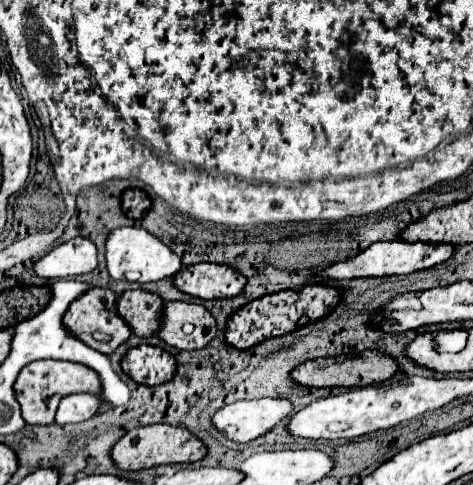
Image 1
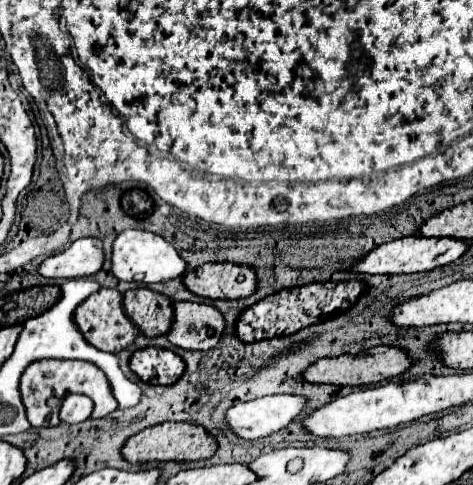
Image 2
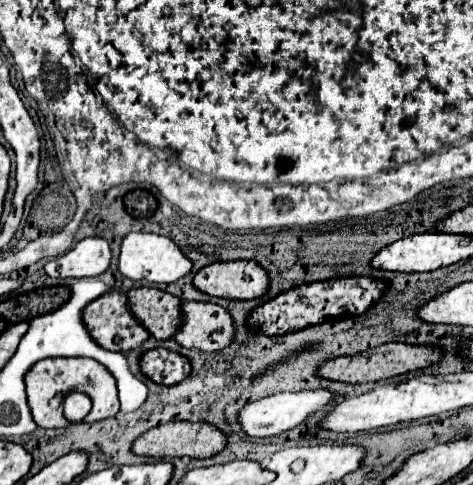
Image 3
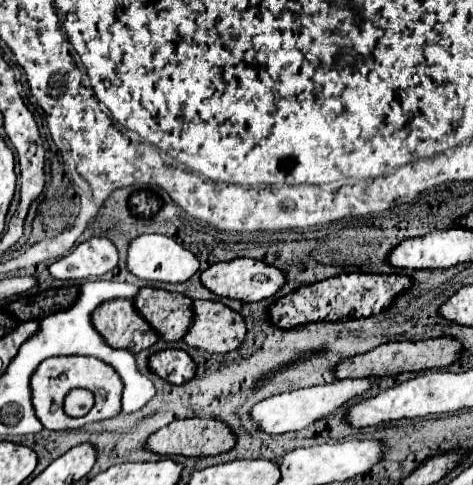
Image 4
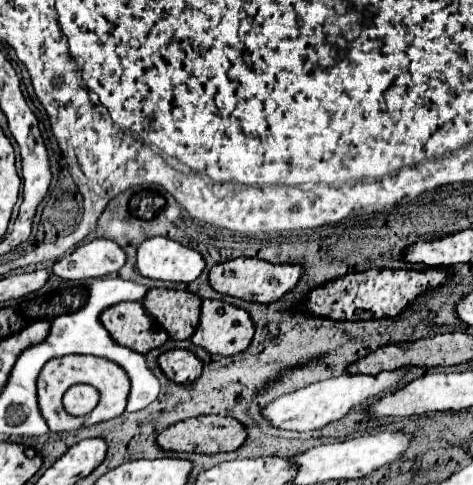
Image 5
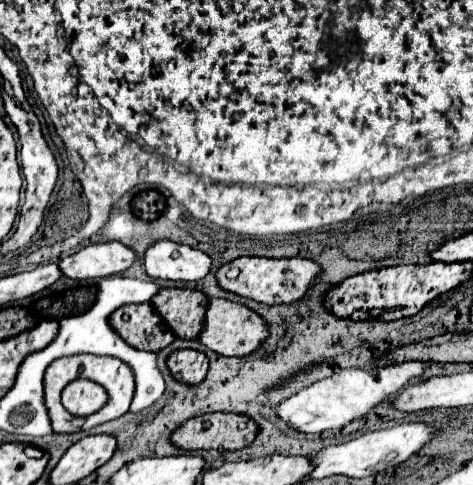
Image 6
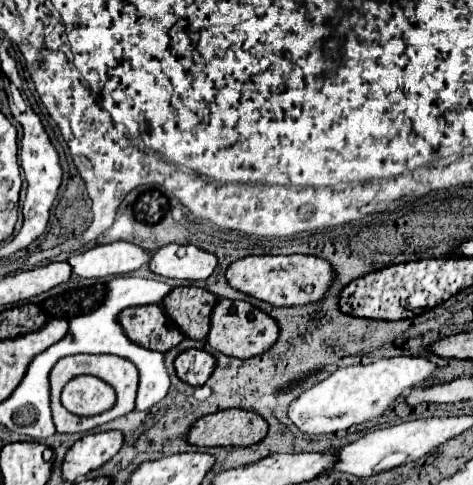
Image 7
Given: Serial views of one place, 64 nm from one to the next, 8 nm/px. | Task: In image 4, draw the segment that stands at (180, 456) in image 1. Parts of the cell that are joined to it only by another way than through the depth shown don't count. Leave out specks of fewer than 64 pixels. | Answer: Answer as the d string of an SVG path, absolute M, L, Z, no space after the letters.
M188 418L188 420L176 420L160 430L156 430L144 444L148 448L148 452L154 454L162 454L162 456L172 456L172 454L180 454L180 456L216 456L222 452L228 452L230 448L234 448L234 434L230 432L230 428L214 418Z

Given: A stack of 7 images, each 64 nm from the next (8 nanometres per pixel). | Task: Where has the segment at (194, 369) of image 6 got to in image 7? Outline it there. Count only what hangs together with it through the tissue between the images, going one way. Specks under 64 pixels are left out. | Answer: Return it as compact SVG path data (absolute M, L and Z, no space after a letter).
M184 350L174 360L176 376L190 386L202 386L212 374L214 366L216 366L214 356L204 350Z

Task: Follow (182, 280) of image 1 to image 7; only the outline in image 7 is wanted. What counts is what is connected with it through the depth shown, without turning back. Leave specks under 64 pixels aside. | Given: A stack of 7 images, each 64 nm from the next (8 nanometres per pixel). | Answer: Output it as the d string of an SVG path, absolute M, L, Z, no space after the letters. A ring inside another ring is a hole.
M246 256L232 262L224 276L228 286L254 296L256 300L268 302L272 306L294 306L324 298L324 292L334 278L334 270L326 260L316 256ZM306 286L310 286L312 290L306 292Z

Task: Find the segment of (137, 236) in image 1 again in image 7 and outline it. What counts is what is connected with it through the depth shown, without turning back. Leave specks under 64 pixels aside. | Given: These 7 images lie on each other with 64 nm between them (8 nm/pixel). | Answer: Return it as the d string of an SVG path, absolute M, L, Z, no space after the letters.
M166 244L152 254L148 268L162 278L204 280L214 272L216 262L214 254L192 244Z

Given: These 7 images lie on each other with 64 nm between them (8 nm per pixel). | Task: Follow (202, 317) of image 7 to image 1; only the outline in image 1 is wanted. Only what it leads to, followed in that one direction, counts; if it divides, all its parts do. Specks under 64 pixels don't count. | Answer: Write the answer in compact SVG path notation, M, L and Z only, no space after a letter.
M126 290L118 296L118 314L126 320L132 334L152 336L160 326L164 300L158 294L146 290Z

